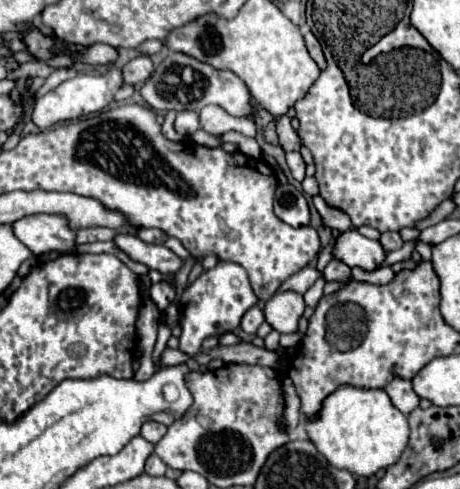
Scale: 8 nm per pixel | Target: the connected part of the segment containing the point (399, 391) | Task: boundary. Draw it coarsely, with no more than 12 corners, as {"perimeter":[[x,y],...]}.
{"perimeter":[[396,376],[384,390],[400,412],[410,414],[420,398],[412,380]]}

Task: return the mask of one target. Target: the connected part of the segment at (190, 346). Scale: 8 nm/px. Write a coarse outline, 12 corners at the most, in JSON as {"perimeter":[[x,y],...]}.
{"perimeter":[[240,264],[184,288],[180,350],[234,332],[260,300]]}

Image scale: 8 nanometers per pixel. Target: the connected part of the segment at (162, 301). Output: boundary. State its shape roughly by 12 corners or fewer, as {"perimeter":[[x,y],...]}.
{"perimeter":[[166,282],[152,284],[150,300],[160,312],[176,298]]}

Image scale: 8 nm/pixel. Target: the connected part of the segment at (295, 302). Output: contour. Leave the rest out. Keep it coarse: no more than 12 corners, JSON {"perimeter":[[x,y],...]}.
{"perimeter":[[278,292],[264,304],[266,322],[296,332],[304,296]]}

